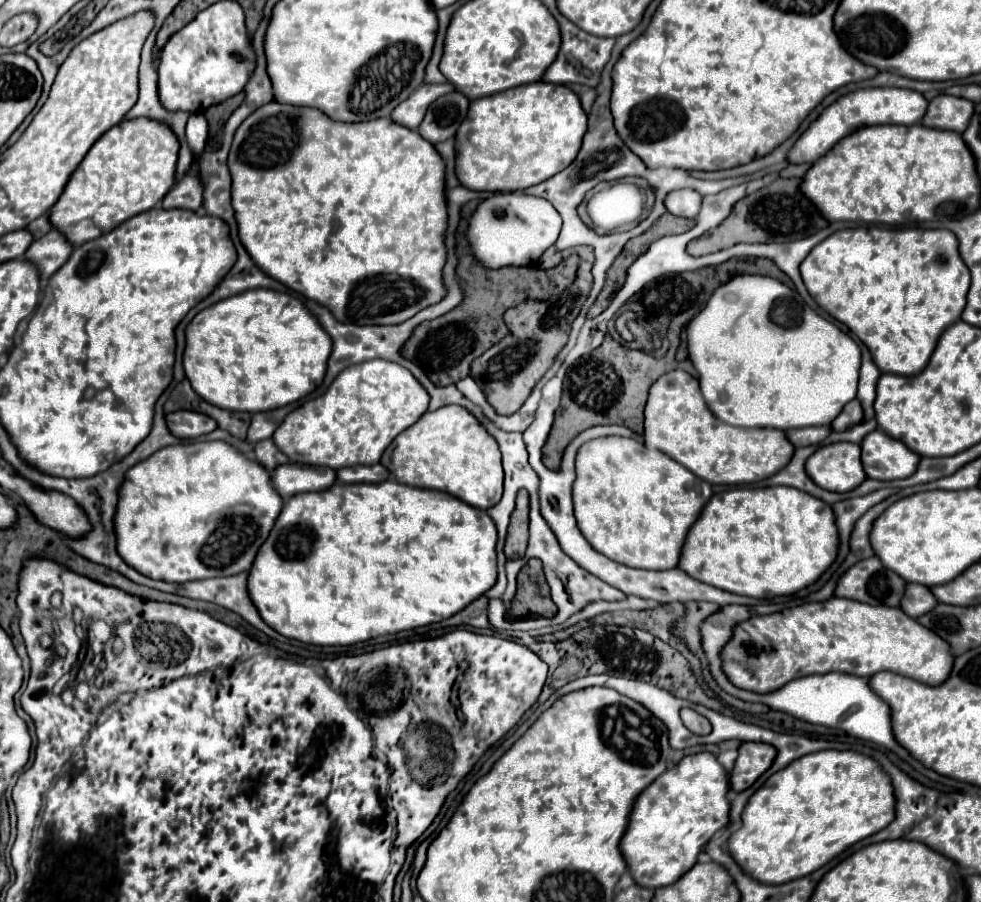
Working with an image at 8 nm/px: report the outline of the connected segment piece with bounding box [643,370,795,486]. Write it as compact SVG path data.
M683 370L667 372L651 386L649 400L647 400L647 406L645 406L643 438L645 438L647 448L657 448L657 450L665 452L669 458L683 464L695 476L707 480L709 484L729 484L729 486L751 484L751 482L769 478L771 474L775 474L783 466L787 466L787 462L791 460L791 454L795 450L791 446L791 442L787 442L785 432L781 432L781 430L774 428L739 428L739 426L719 422L711 414L711 410L707 410L707 406L703 402L703 396L701 396L701 390L699 390L697 378L693 378L691 374L687 374Z

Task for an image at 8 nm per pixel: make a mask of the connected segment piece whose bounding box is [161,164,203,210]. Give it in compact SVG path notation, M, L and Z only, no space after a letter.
M193 164L189 174L167 192L161 206L197 210L201 206L201 194L203 194L203 186L199 186L199 176L195 176L195 164Z

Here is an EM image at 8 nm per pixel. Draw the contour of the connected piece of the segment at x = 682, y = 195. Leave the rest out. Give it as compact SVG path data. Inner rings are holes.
M675 190L663 200L667 212L683 218L695 218L695 214L699 214L699 202L701 196L695 194L695 190Z

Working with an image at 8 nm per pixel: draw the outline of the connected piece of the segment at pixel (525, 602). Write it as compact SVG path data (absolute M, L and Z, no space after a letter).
M527 560L527 564L521 568L521 582L511 602L511 612L515 616L545 616L545 618L557 614L557 606L549 596L549 586L545 582L539 560Z

